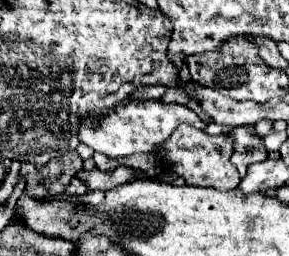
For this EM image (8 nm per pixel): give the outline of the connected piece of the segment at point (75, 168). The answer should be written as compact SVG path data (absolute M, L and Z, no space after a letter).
M70 150L44 166L22 164L20 176L26 180L26 192L30 196L56 196L66 192L66 186L80 170L82 158L76 150Z

